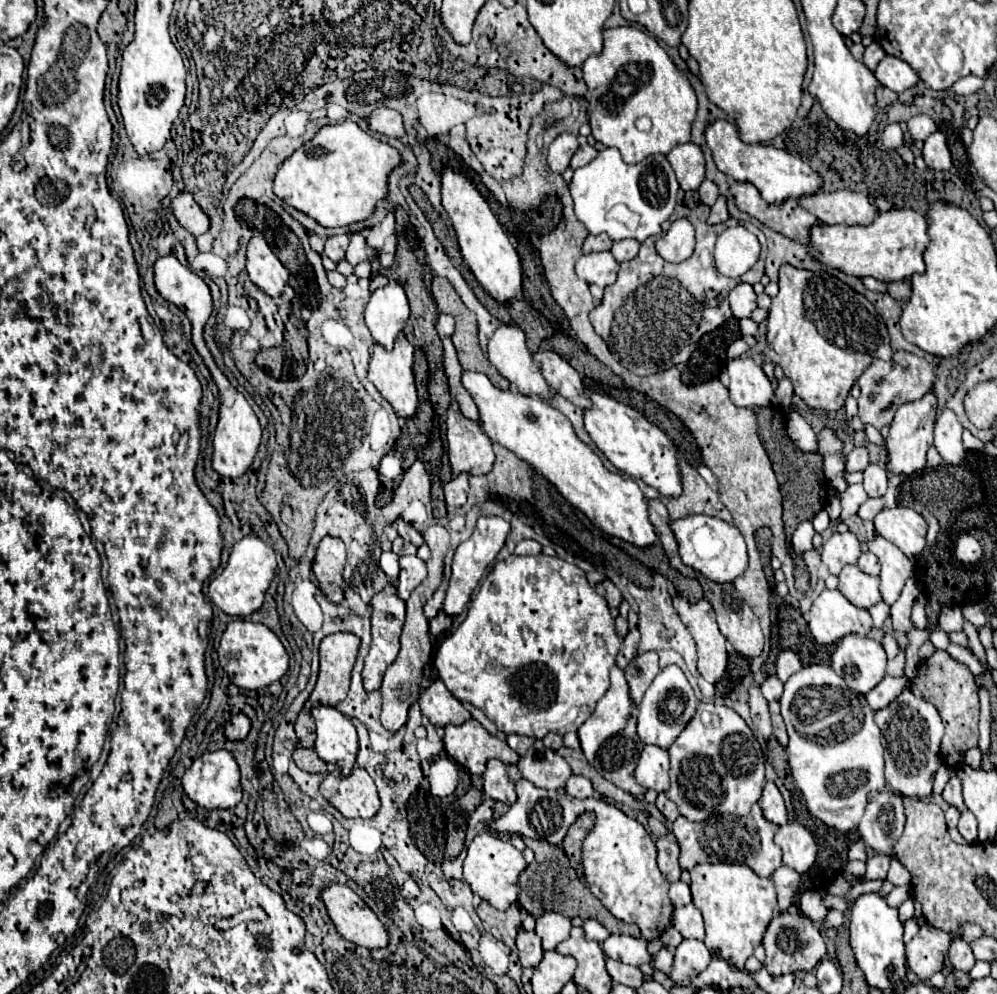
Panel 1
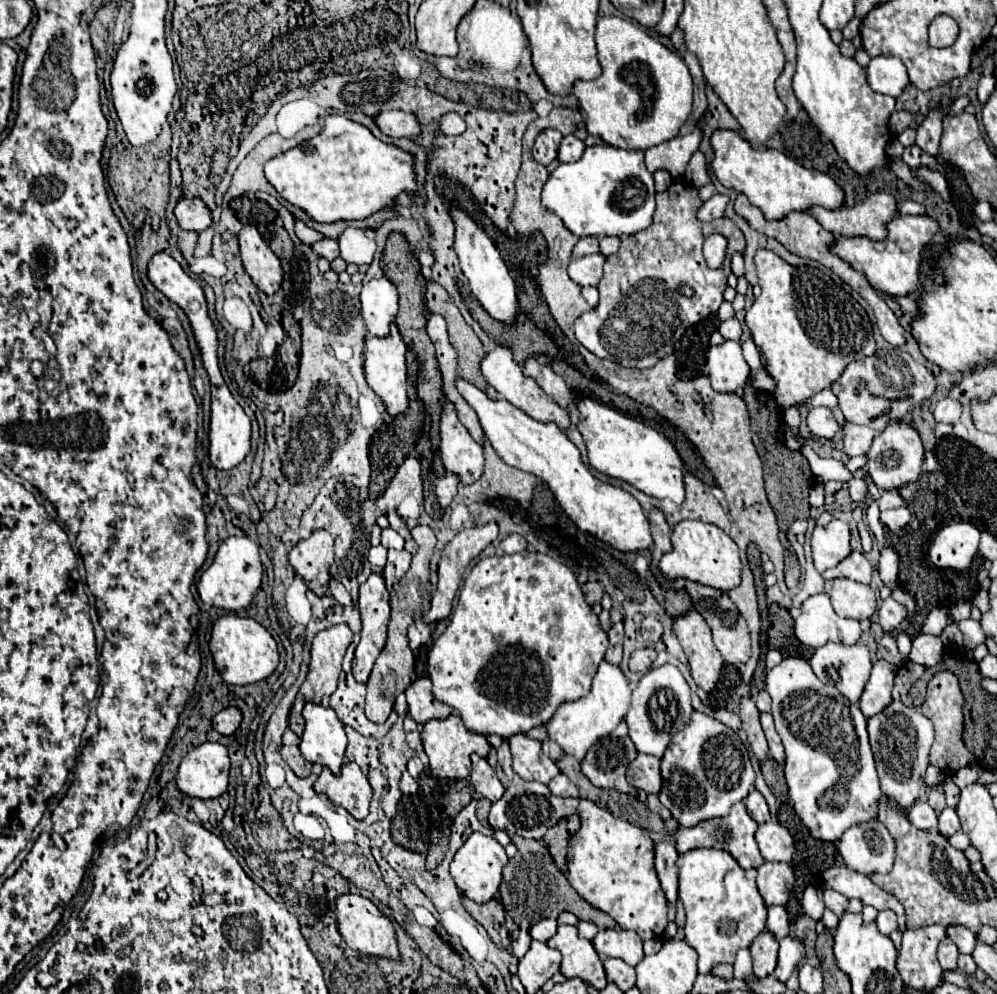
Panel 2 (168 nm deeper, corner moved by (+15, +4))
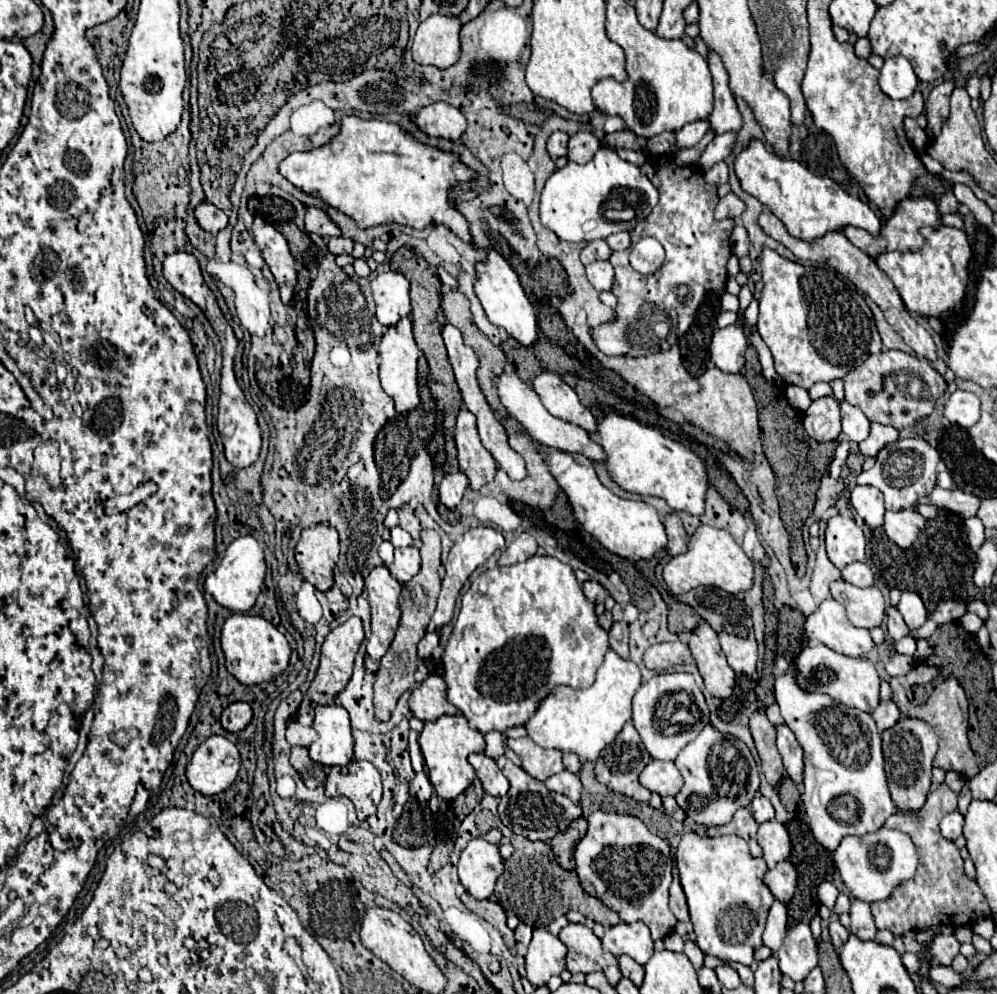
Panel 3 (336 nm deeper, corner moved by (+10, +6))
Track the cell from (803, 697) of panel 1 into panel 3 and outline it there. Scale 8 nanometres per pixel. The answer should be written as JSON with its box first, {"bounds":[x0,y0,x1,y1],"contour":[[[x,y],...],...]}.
{"bounds":[776,669,908,851],"contour":[[[790,669],[786,675],[776,677],[776,703],[782,711],[782,717],[786,725],[796,733],[796,739],[800,741],[804,749],[804,783],[802,783],[802,803],[808,818],[809,827],[816,837],[816,841],[836,851],[838,843],[848,835],[866,835],[872,831],[878,831],[884,821],[892,813],[908,813],[900,811],[894,801],[890,799],[890,791],[886,785],[886,773],[884,773],[884,757],[882,757],[882,739],[880,731],[876,729],[876,723],[870,713],[850,709],[842,703],[836,703],[828,695],[822,693],[806,693],[796,683],[796,671]]]}

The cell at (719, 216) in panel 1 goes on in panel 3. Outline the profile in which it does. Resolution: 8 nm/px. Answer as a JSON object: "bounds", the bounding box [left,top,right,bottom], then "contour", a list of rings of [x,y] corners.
{"bounds":[716,193,746,221],"contour":[[[728,193],[726,197],[720,199],[718,207],[716,207],[716,219],[722,221],[722,219],[736,219],[742,215],[742,211],[746,209],[744,201],[738,199],[734,193]]]}

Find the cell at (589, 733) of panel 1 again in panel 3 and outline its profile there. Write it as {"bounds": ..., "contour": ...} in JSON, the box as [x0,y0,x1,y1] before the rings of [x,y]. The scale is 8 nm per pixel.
{"bounds":[526,649,640,761],"contour":[[[608,649],[604,663],[596,673],[590,689],[554,687],[538,705],[538,711],[526,721],[528,737],[544,747],[576,753],[582,761],[596,761],[600,751],[610,745],[622,731],[624,723],[632,719],[632,697],[640,687],[640,669],[634,661],[622,659],[616,651]]]}

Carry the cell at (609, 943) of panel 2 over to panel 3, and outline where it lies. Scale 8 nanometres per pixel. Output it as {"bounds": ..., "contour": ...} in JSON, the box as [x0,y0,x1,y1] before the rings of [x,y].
{"bounds":[602,923,654,965],"contour":[[[624,923],[610,927],[602,937],[602,945],[614,957],[630,955],[636,963],[646,965],[654,953],[654,941],[646,923]]]}

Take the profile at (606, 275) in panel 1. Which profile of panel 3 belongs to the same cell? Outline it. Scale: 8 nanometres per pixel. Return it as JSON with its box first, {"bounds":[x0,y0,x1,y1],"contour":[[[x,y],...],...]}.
{"bounds":[586,261,614,291],"contour":[[[594,261],[586,265],[586,275],[596,291],[610,291],[614,285],[614,267],[608,261]]]}

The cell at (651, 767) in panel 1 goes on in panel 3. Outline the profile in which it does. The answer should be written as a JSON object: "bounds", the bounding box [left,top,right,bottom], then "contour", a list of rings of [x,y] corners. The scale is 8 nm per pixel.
{"bounds":[640,761,682,797],"contour":[[[650,761],[640,773],[640,783],[660,797],[676,795],[682,789],[682,775],[672,761]]]}

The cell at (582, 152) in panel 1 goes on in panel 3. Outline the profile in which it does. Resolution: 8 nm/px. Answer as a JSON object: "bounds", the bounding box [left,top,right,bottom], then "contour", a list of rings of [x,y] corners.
{"bounds":[568,131,600,163],"contour":[[[580,131],[570,137],[568,159],[574,163],[588,163],[598,149],[600,149],[600,139],[596,139],[594,133],[590,131]]]}

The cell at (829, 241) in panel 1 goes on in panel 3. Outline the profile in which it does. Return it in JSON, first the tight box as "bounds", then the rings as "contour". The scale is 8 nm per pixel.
{"bounds":[876,225,972,319],"contour":[[[942,225],[940,231],[932,231],[926,227],[922,229],[922,235],[926,237],[926,245],[920,251],[884,253],[876,257],[876,263],[892,279],[910,313],[944,319],[962,311],[968,285],[968,265],[972,263],[972,247],[962,229]]]}

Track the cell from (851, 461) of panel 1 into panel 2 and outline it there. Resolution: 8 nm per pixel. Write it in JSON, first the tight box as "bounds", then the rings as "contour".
{"bounds":[843,423,875,457],"contour":[[[847,423],[843,427],[845,431],[845,439],[843,439],[843,451],[847,453],[847,457],[857,457],[857,455],[865,455],[871,447],[871,441],[875,437],[875,431],[864,425],[855,425],[855,423]]]}

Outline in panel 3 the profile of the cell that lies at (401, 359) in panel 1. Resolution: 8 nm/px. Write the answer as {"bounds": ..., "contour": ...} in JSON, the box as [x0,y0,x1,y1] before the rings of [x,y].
{"bounds":[380,317,422,413],"contour":[[[406,317],[398,325],[388,327],[388,331],[382,337],[380,343],[380,381],[382,389],[394,399],[397,413],[408,413],[420,403],[419,385],[418,385],[418,359],[422,351],[418,349],[414,335],[412,335],[412,321]]]}

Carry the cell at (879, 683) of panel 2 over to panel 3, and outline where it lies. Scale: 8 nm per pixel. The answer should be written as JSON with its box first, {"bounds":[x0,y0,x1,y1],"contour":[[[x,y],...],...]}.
{"bounds":[872,701,902,733],"contour":[[[890,701],[890,703],[880,703],[878,709],[872,713],[872,717],[874,717],[874,721],[876,721],[876,725],[878,725],[880,733],[882,733],[882,731],[894,727],[894,723],[898,723],[898,719],[902,715],[900,715],[898,707]]]}

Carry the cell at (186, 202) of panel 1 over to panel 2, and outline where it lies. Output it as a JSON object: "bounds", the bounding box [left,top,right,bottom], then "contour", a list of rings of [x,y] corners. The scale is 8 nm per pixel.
{"bounds":[173,197,211,231],"contour":[[[181,197],[173,209],[177,225],[185,231],[203,231],[211,225],[211,213],[205,207],[205,203],[195,197],[195,199],[185,199]]]}

